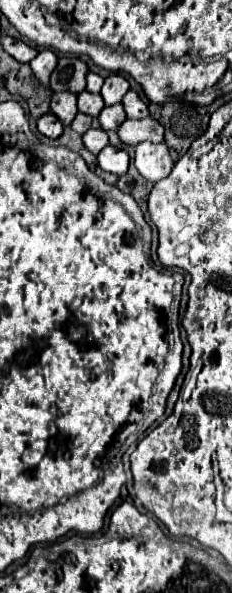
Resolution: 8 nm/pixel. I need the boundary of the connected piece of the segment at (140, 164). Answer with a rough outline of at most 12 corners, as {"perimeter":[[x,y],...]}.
{"perimeter":[[165,143],[135,147],[135,167],[151,183],[173,167]]}

